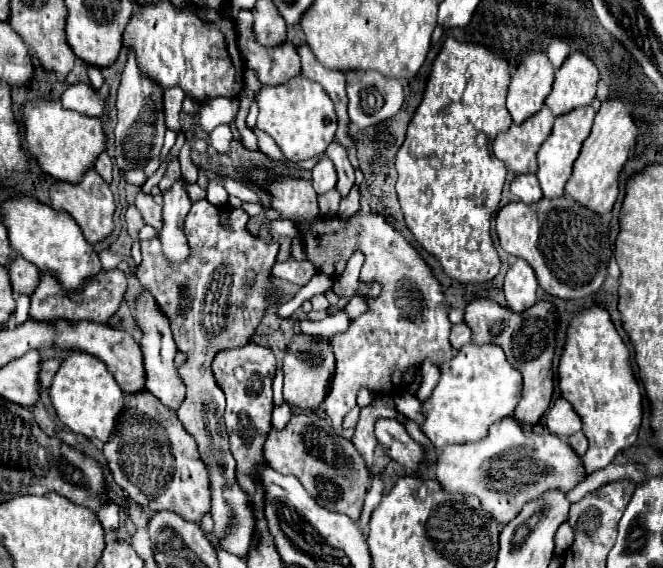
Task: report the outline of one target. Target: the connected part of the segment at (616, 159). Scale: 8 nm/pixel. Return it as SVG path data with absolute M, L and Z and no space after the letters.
M603 100L595 116L591 134L583 142L581 154L575 160L573 174L565 186L565 192L579 204L593 208L593 212L599 212L599 214L609 212L619 196L619 174L625 162L629 160L631 150L635 148L637 134L639 134L639 128L633 122L629 108L621 100Z

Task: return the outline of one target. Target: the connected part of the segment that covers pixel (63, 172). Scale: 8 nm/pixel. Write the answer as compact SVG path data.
M39 98L23 106L25 114L25 140L37 164L55 180L79 184L83 174L95 166L101 152L107 150L107 136L99 118L83 116L61 106L59 100Z

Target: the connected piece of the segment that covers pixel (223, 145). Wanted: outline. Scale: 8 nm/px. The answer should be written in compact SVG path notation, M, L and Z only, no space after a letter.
M227 124L217 126L217 128L211 132L211 146L217 150L219 156L225 154L225 152L229 152L231 140L233 140L233 134L231 134L231 130L229 130Z

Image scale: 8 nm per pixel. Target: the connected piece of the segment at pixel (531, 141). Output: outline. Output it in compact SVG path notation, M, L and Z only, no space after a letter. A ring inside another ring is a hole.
M545 106L541 112L525 120L521 126L511 126L507 132L499 134L491 150L515 174L535 174L537 172L537 150L551 134L555 116Z

